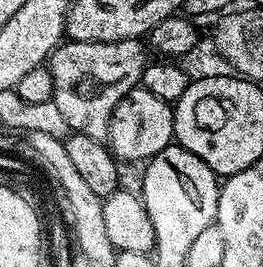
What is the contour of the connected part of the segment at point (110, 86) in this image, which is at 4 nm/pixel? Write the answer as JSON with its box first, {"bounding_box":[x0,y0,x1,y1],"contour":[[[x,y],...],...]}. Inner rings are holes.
{"bounding_box":[46,39,150,140],"contour":[[[123,39],[117,43],[68,41],[57,47],[46,63],[54,85],[52,103],[57,113],[72,126],[73,132],[107,140],[112,110],[126,93],[138,86],[150,59],[147,54],[149,52],[140,39]]]}

